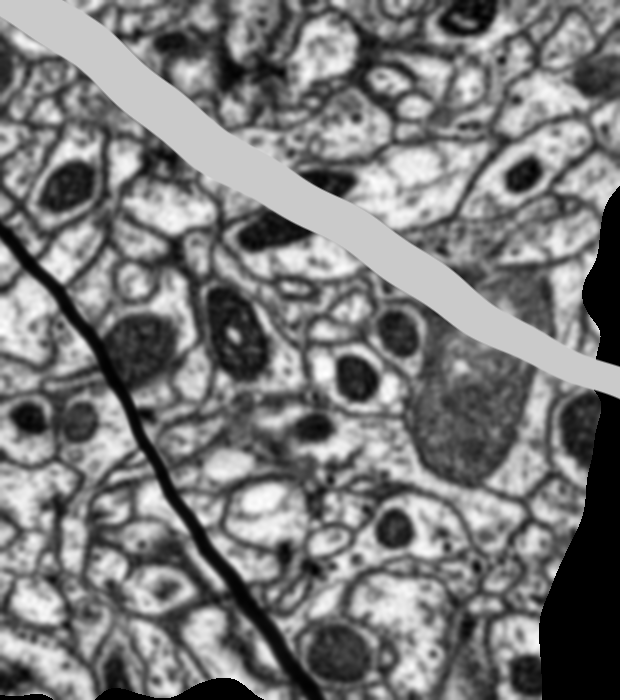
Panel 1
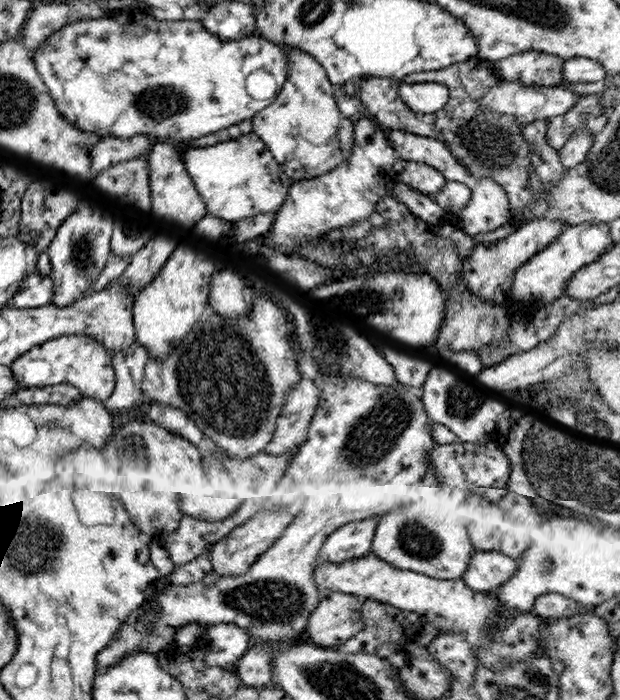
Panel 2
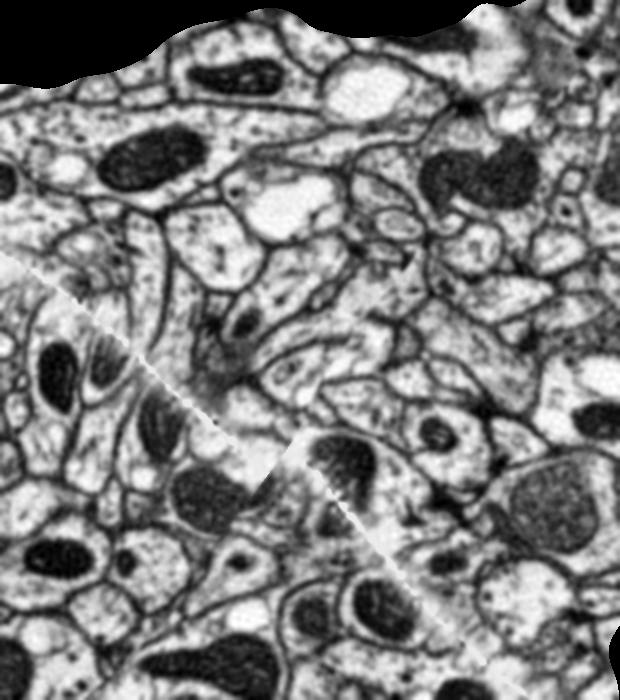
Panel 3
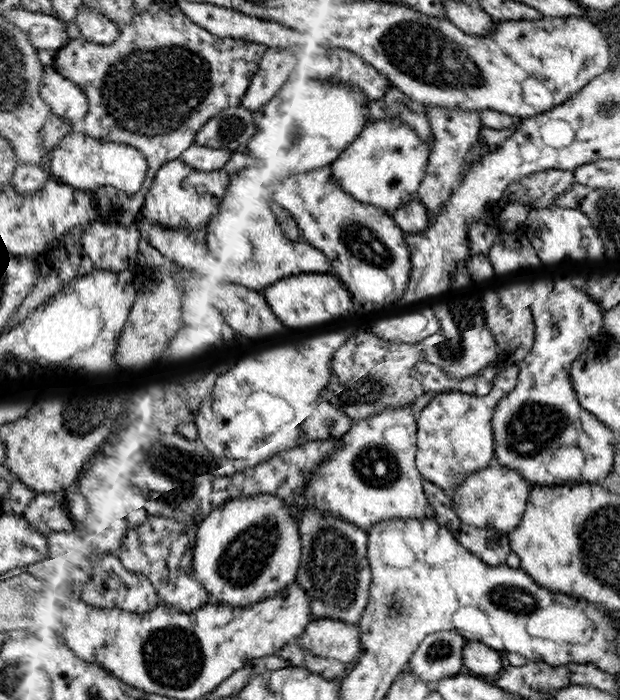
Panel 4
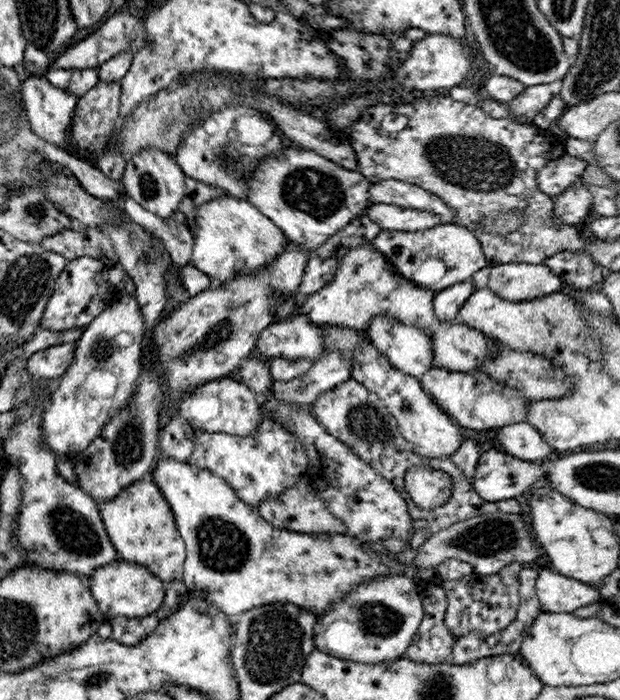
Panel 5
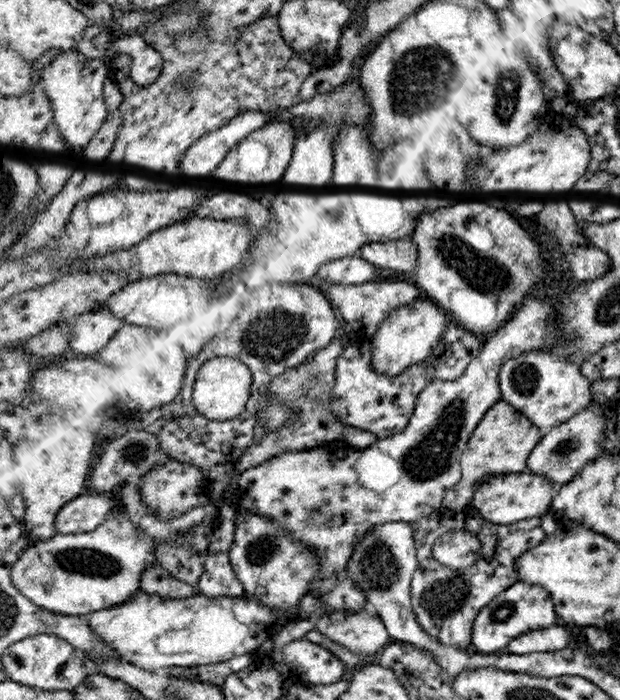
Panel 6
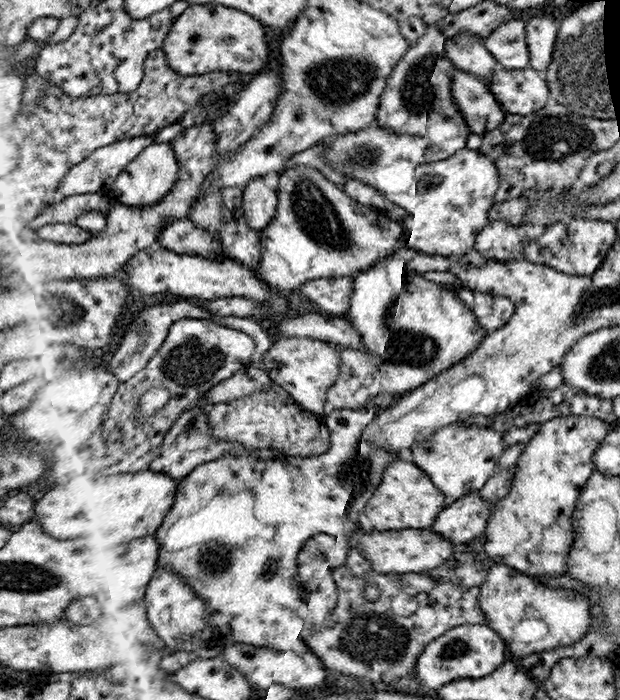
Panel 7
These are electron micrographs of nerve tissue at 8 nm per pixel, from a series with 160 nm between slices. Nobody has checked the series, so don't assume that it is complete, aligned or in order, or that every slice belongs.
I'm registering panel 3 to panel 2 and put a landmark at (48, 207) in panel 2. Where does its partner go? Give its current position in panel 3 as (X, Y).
(21, 326)

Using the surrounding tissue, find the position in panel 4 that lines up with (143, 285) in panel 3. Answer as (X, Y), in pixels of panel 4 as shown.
(471, 204)

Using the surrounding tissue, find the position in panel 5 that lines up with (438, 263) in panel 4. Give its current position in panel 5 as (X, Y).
(189, 314)

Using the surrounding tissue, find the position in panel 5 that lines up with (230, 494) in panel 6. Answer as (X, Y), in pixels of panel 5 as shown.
(418, 576)

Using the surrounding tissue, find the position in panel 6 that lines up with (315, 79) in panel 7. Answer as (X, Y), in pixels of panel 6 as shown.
(421, 64)

